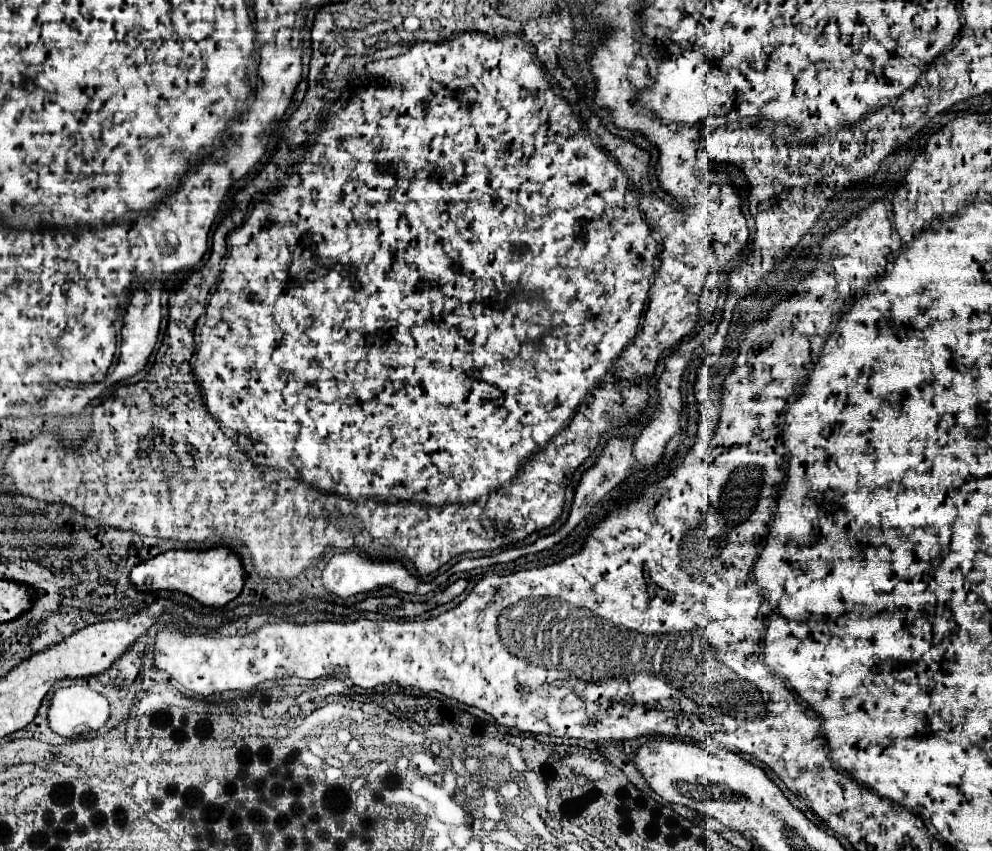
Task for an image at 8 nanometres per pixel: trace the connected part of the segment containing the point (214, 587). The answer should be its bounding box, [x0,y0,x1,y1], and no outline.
[130,549,244,607]

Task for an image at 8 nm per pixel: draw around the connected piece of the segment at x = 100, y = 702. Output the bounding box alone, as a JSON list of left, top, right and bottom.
[50,685,110,737]

